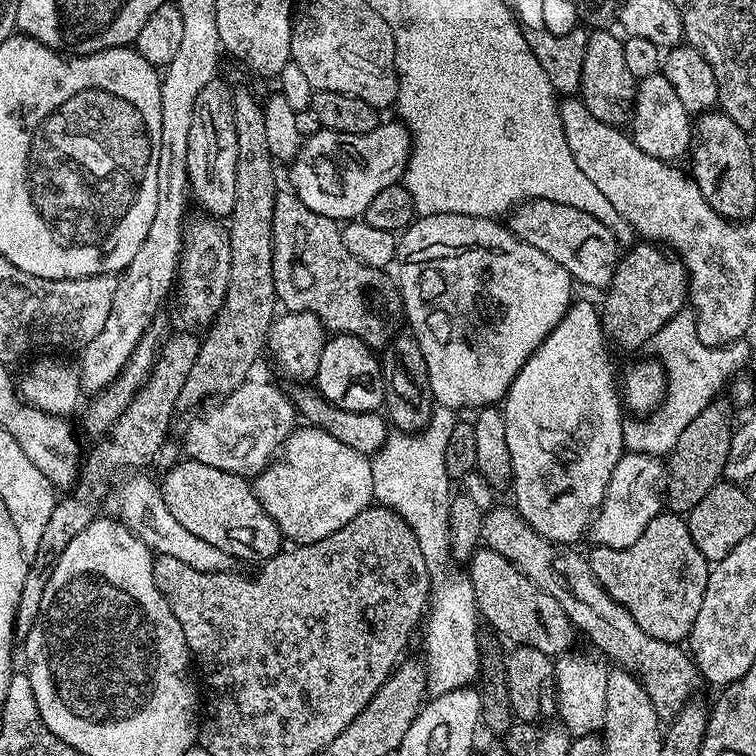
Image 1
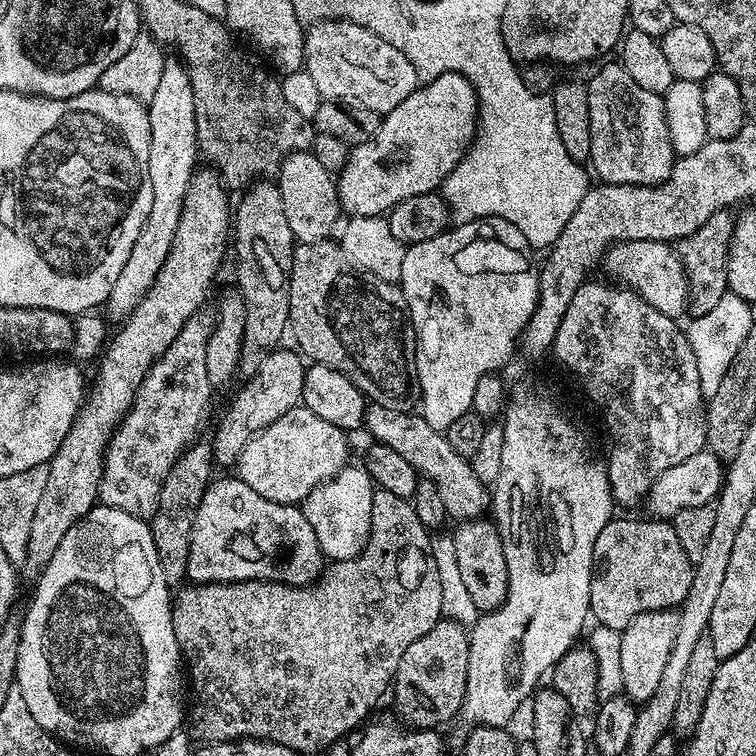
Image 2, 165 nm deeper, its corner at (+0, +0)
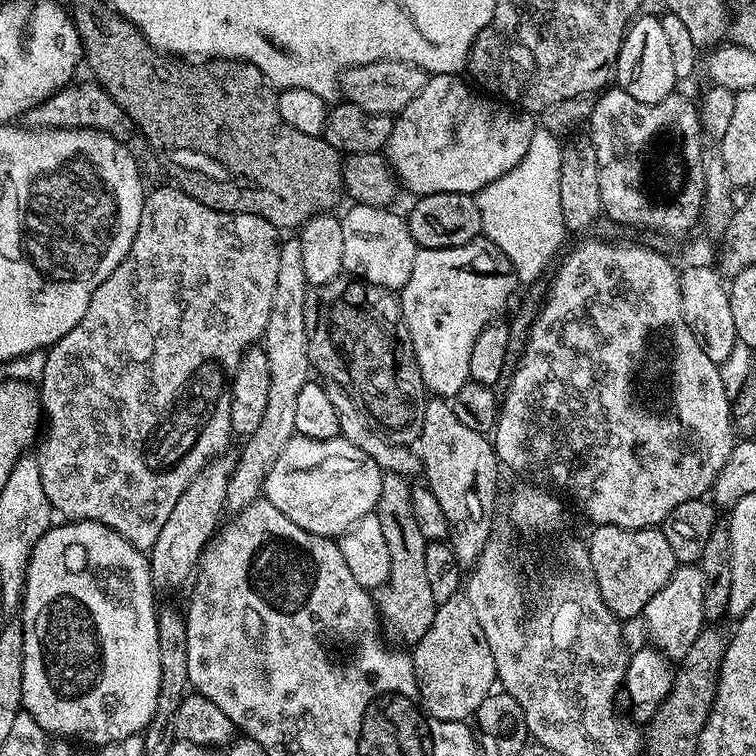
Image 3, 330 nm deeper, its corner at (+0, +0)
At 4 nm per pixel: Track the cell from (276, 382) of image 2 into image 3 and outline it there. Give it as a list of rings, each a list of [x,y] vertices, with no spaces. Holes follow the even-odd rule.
[[[225,454],[216,457],[186,486],[182,498],[178,498],[174,510],[170,510],[170,518],[166,518],[166,526],[162,526],[162,534],[158,534],[158,542],[150,550],[150,574],[153,589],[176,588],[179,584],[187,585],[195,573],[200,556],[210,541],[217,535],[220,514],[226,510],[226,490],[230,486],[232,472],[236,469],[236,460]]]

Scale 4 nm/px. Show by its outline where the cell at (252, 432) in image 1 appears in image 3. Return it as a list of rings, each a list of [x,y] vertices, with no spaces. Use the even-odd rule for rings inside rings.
[[[295,435],[270,466],[262,496],[294,526],[302,526],[310,534],[339,538],[351,532],[362,517],[375,513],[381,490],[382,469],[358,446],[343,438],[315,440]]]

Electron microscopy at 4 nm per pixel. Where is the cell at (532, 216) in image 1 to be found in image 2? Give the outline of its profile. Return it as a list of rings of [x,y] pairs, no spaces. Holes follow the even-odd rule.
[[[618,240],[609,247],[604,254],[602,268],[609,272],[615,283],[631,288],[641,296],[654,310],[673,318],[680,318],[683,312],[687,313],[690,308],[688,298],[688,272],[684,269],[683,259],[671,243],[662,240]]]

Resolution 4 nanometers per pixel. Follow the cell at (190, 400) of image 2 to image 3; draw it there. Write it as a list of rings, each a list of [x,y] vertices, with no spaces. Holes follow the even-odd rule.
[[[178,186],[171,187],[156,188],[153,192],[151,189],[145,195],[142,222],[138,222],[138,234],[134,234],[134,242],[130,242],[126,258],[122,258],[110,278],[106,278],[106,282],[102,282],[102,286],[94,290],[90,306],[86,306],[86,314],[82,314],[82,322],[78,322],[78,326],[74,326],[70,334],[66,334],[57,344],[47,349],[46,370],[38,382],[40,406],[46,427],[35,445],[34,455],[38,462],[38,478],[42,478],[42,490],[46,492],[53,513],[60,515],[61,512],[64,515],[61,517],[68,522],[98,522],[122,534],[126,542],[141,550],[151,550],[154,542],[158,542],[158,534],[162,534],[162,526],[166,526],[166,518],[170,518],[170,510],[174,510],[186,486],[194,482],[197,474],[210,461],[229,451],[228,443],[234,440],[230,422],[232,376],[238,370],[238,362],[242,362],[242,354],[253,347],[266,330],[277,285],[281,245],[281,241],[276,240],[277,228],[266,222],[266,218],[241,212],[219,212],[198,202]]]

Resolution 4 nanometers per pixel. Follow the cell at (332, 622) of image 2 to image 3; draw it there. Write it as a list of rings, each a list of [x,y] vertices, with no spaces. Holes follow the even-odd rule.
[[[384,472],[382,490],[374,513],[384,527],[386,546],[390,546],[390,578],[375,593],[376,607],[383,627],[387,631],[389,628],[398,639],[405,640],[408,646],[417,644],[422,634],[430,630],[437,606],[425,573],[425,555],[429,541],[424,539],[422,530],[418,530],[414,519],[412,489],[409,477],[397,472]]]

